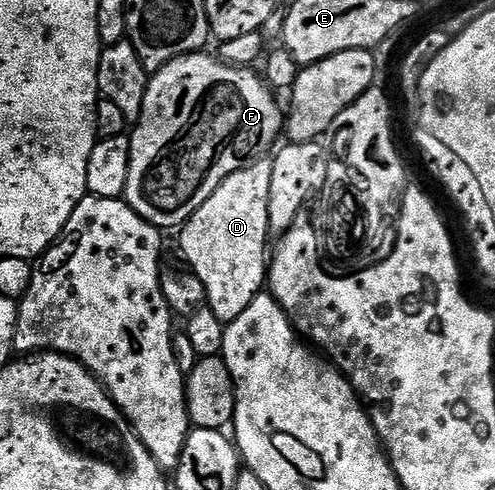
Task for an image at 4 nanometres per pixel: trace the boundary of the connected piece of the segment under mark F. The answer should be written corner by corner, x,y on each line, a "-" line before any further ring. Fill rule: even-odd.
202,51
176,57
150,76
141,117
132,126
133,133
131,129
129,137
131,167
124,200
156,229
176,230
184,225
207,199
211,199
215,187
219,187
227,175
245,168
262,151
272,150
273,140
282,136
282,106
281,109
277,106
274,90
265,83
262,74
253,72
257,71
228,65
220,56
213,54
212,57
209,51

